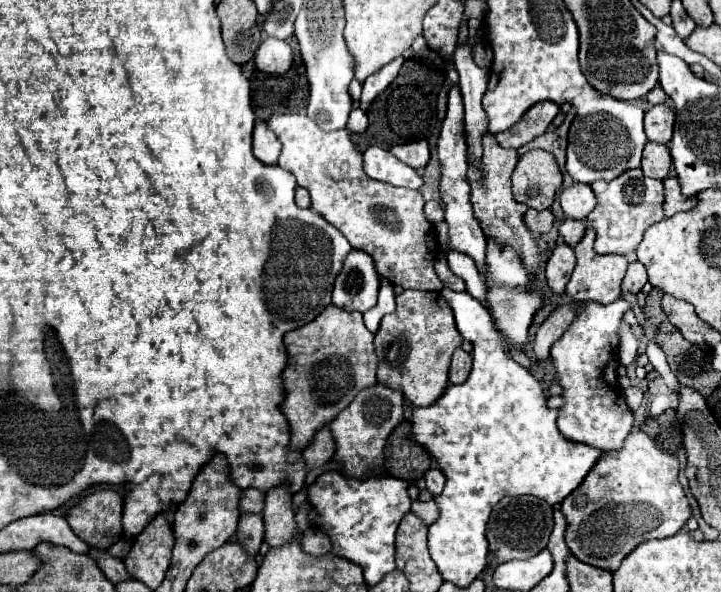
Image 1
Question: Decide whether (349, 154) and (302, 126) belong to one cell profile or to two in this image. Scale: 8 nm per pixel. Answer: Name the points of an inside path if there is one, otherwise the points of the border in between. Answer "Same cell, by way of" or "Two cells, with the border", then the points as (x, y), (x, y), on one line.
Same cell, by way of (318, 155)

